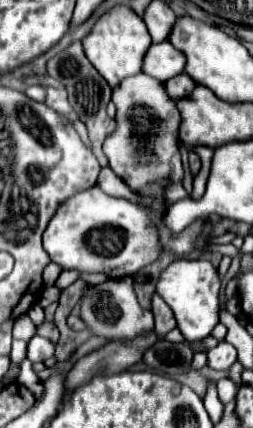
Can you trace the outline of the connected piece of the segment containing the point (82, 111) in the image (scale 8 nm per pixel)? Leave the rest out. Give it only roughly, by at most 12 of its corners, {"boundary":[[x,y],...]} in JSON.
{"boundary":[[80,41],[54,55],[46,71],[62,79],[68,101],[88,127],[106,167],[110,85],[86,59]]}

